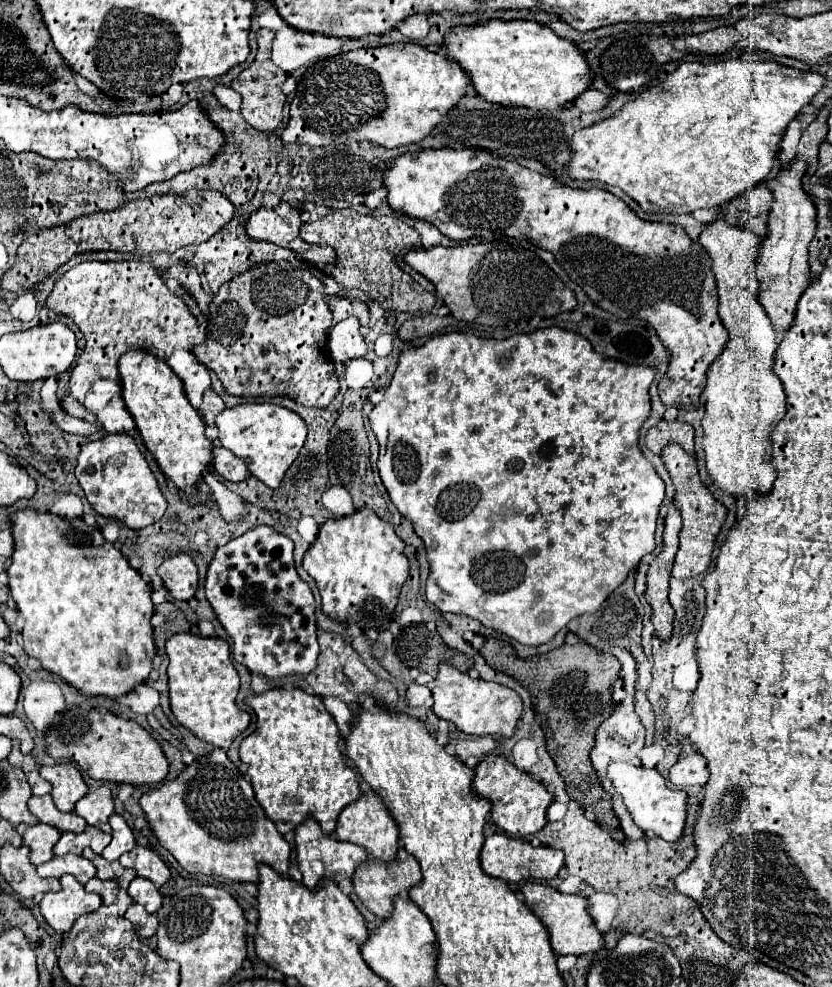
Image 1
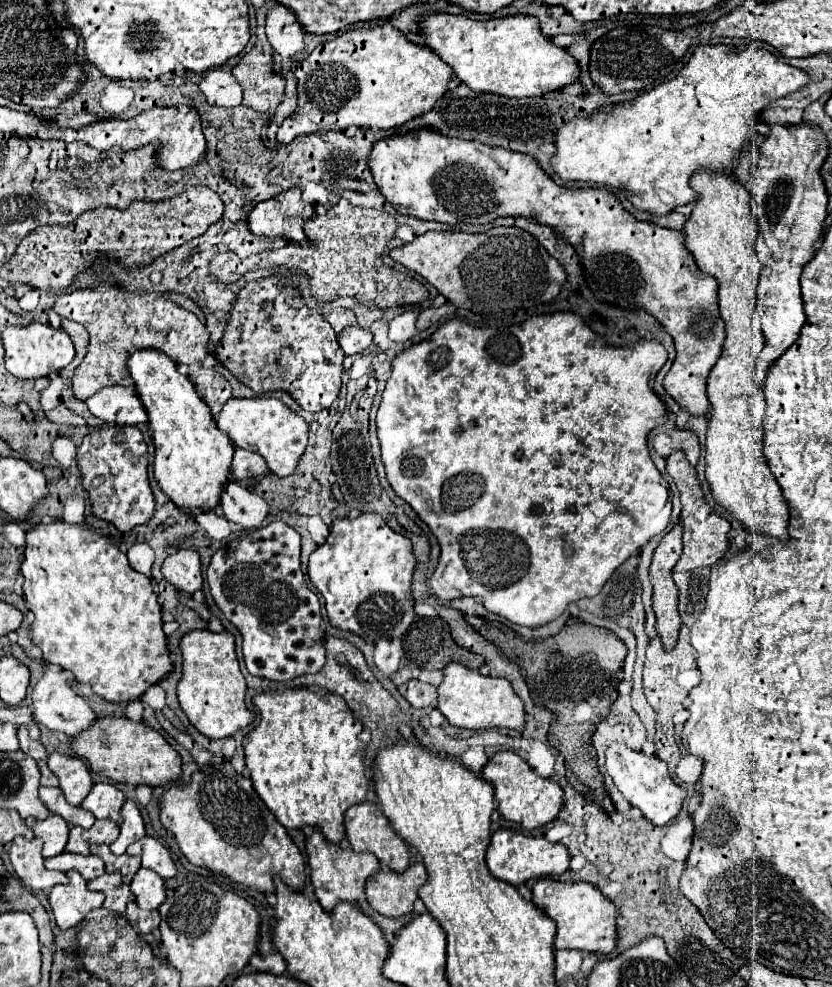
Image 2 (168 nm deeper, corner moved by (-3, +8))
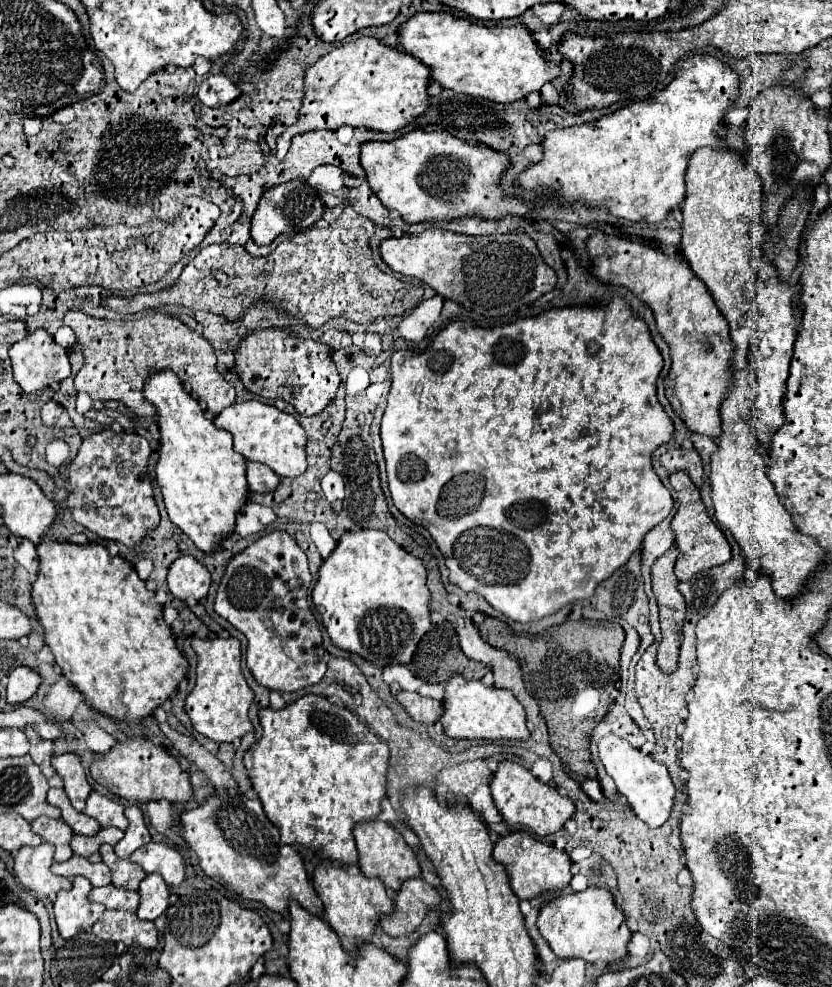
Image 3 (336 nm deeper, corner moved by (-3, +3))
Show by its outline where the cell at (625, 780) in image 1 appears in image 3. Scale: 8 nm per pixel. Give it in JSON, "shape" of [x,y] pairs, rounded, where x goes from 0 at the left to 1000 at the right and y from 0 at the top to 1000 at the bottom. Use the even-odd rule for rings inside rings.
{"shape":[[[731,744],[719,752],[719,766],[728,778],[728,782],[736,786],[736,790],[743,796],[743,802],[752,806],[757,819],[762,825],[776,833],[781,839],[796,837],[808,821],[813,796],[808,794],[808,788],[803,786],[803,780],[798,774],[788,772],[786,768],[772,764],[767,758],[757,756],[750,748],[743,748],[740,744]]]}

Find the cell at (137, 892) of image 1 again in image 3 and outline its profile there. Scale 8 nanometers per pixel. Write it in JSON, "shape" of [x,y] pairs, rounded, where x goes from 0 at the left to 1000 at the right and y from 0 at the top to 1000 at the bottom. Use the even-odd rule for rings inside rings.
{"shape":[[[178,886],[168,894],[166,906],[168,906],[168,918],[166,918],[168,932],[188,932],[202,920],[204,900],[192,890],[192,886]]]}

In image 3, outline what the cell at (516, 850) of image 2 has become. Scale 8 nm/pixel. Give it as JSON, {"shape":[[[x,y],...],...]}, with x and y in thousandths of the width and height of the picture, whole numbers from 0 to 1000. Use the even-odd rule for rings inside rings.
{"shape":[[[615,843],[611,847],[603,847],[596,857],[594,857],[594,871],[603,873],[613,886],[613,896],[618,906],[625,912],[639,912],[642,908],[649,908],[651,904],[666,904],[675,902],[685,896],[688,886],[685,886],[685,869],[680,863],[654,855],[644,849],[639,849],[635,843]]]}

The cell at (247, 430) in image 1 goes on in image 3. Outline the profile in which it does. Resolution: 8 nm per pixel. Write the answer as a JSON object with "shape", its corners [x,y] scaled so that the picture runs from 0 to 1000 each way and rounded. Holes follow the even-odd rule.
{"shape":[[[298,405],[269,413],[257,424],[257,432],[281,442],[281,456],[286,460],[291,460],[296,466],[320,470],[339,484],[353,484],[368,476],[368,438],[351,419],[344,419],[310,405]]]}

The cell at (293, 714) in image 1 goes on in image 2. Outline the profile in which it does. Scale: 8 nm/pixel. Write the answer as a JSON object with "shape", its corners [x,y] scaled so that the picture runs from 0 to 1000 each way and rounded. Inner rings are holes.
{"shape":[[[317,700],[305,706],[305,714],[313,720],[313,733],[296,745],[293,763],[308,803],[344,840],[361,840],[365,836],[385,838],[394,852],[409,854],[413,850],[413,822],[421,816],[435,814],[442,803],[442,787],[435,771],[438,755],[430,753],[435,733],[416,716],[416,710],[397,700]]]}

